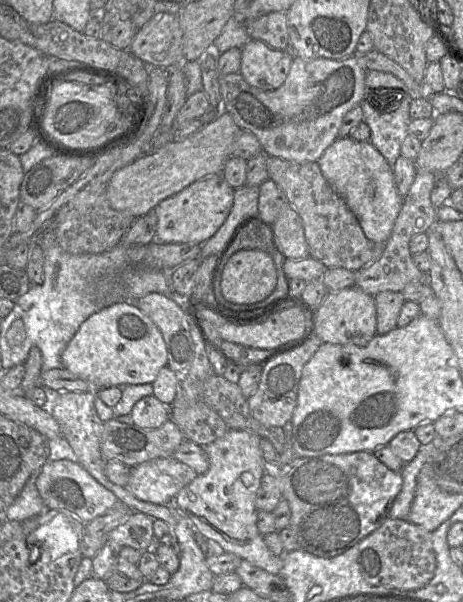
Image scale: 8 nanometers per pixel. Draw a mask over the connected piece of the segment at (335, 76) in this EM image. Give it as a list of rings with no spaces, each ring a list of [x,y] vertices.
[[[352,55],[344,59],[316,58],[308,60],[302,59],[300,57],[293,57],[293,61],[287,78],[285,79],[283,84],[277,89],[270,91],[262,91],[258,88],[252,87],[244,80],[242,75],[239,73],[231,73],[226,75],[218,74],[218,82],[220,93],[224,103],[224,111],[228,112],[231,115],[235,124],[241,130],[248,131],[256,136],[266,156],[275,156],[297,163],[305,163],[314,161],[317,162],[321,155],[324,153],[324,151],[339,137],[339,129],[342,124],[343,117],[349,110],[359,105],[360,102],[365,98],[365,78],[367,71],[368,69],[362,67],[359,64],[356,55]]]

